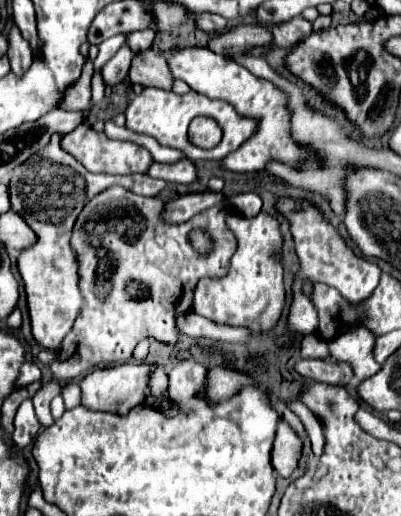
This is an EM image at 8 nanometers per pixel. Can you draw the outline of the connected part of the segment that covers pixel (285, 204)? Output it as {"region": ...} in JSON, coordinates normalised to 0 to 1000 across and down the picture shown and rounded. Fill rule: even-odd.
{"region":[[[696,386],[691,401],[726,432],[736,483],[741,483],[746,510],[751,510],[751,521],[731,548],[736,568],[756,564],[756,552],[766,545],[771,548],[810,548],[820,556],[835,556],[885,603],[900,603],[900,591],[910,587],[910,579],[920,579],[920,572],[935,564],[935,556],[945,548],[950,521],[900,498],[885,498],[880,486],[845,459],[845,452],[820,436],[820,428],[805,424],[805,417],[781,397],[736,390],[736,386]]]}

